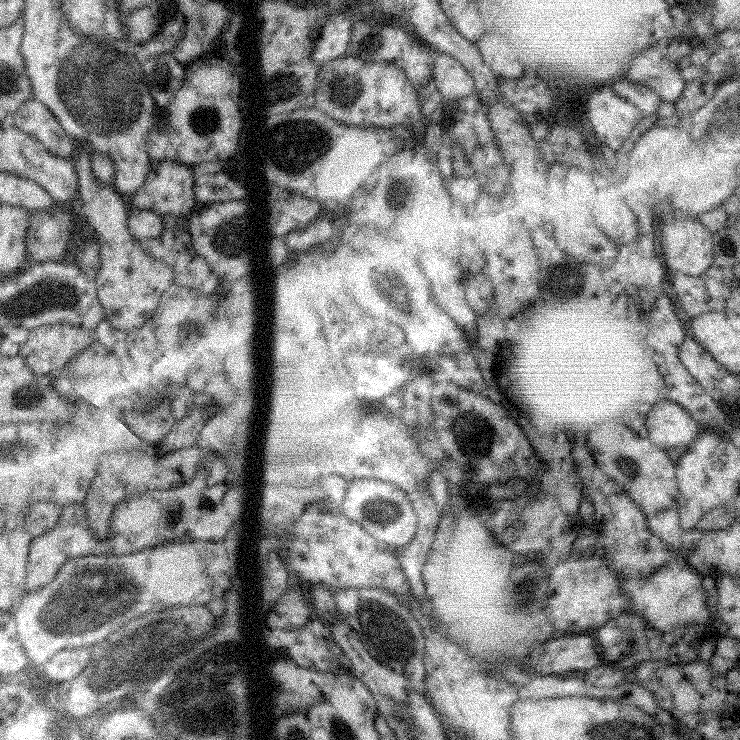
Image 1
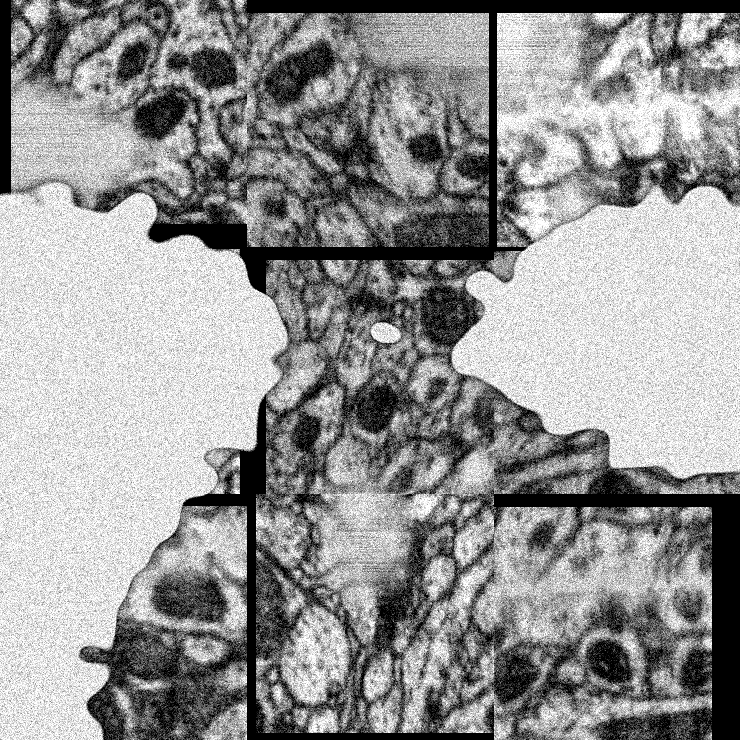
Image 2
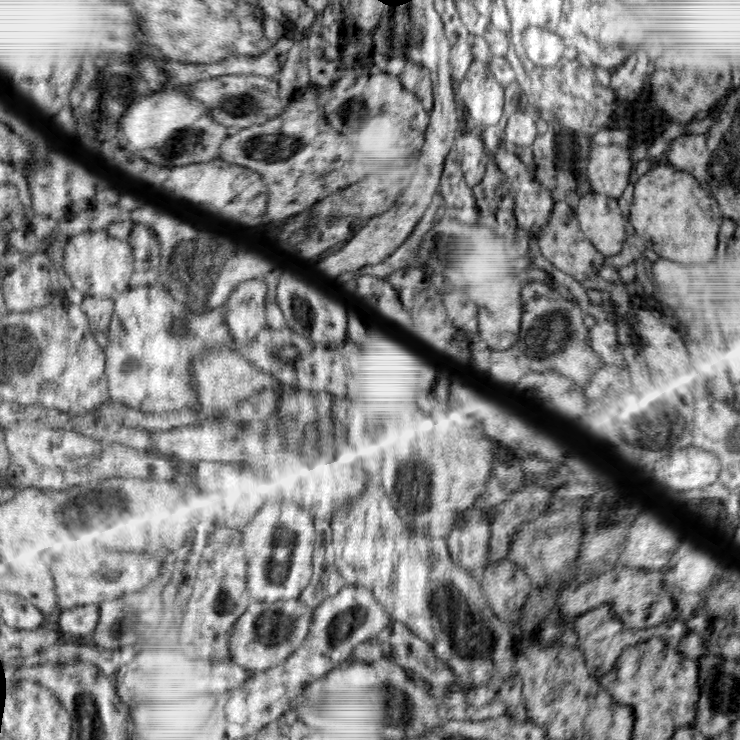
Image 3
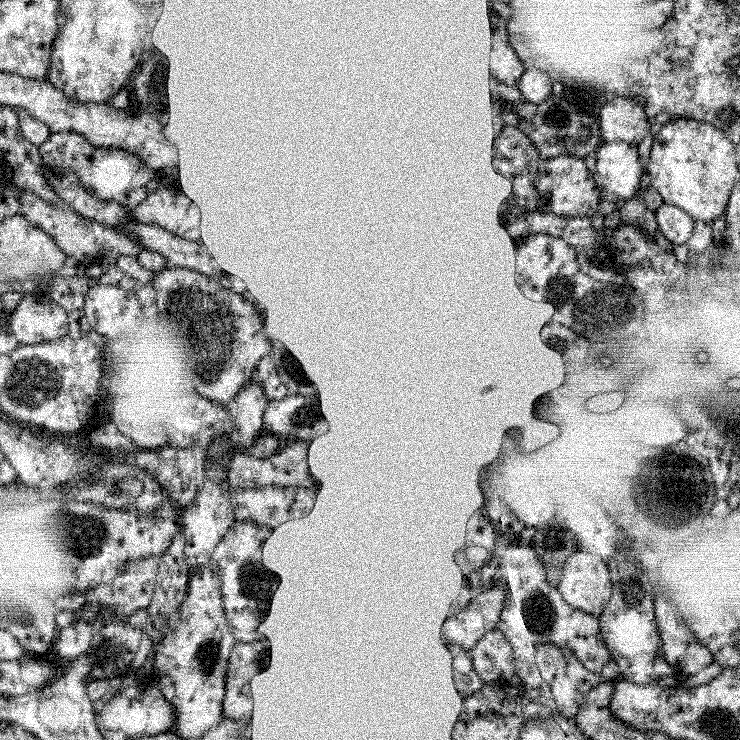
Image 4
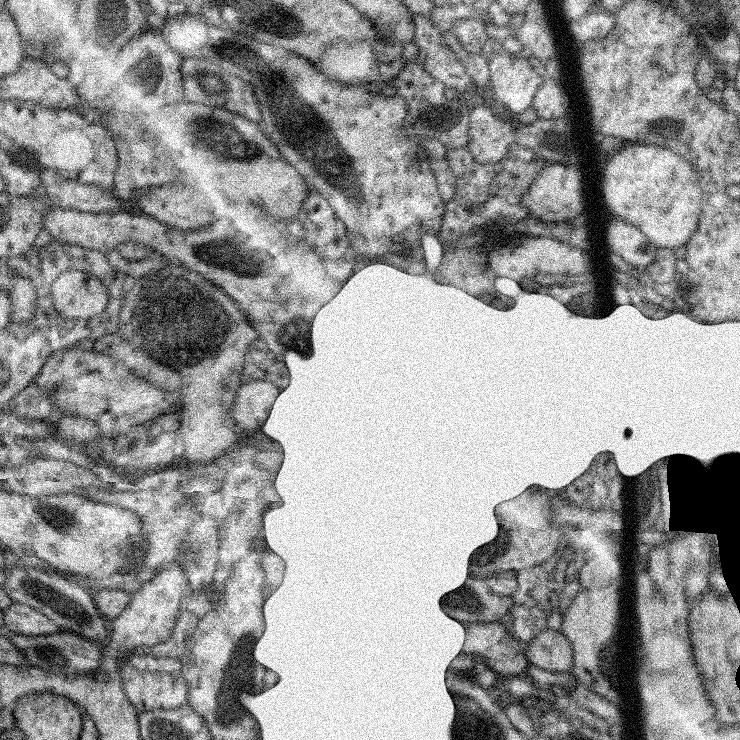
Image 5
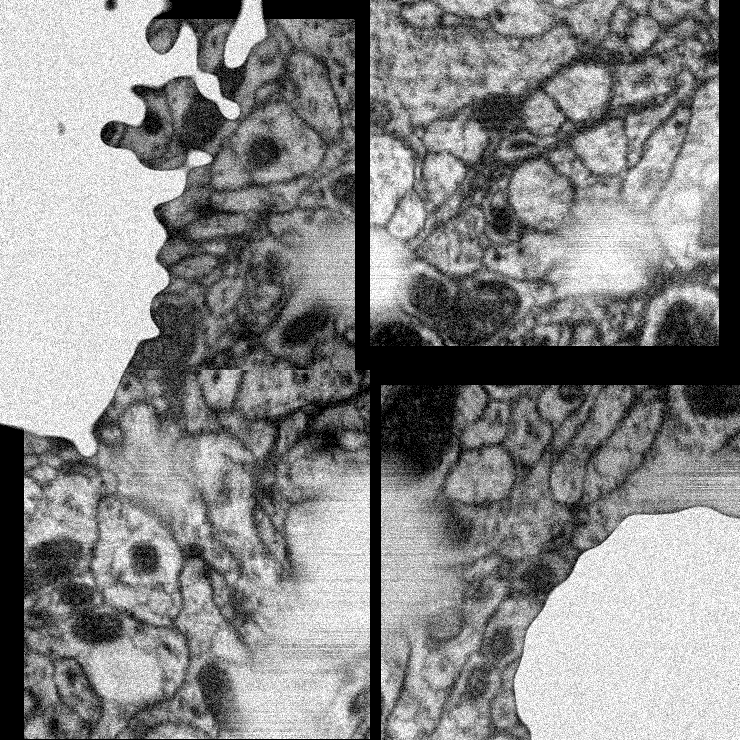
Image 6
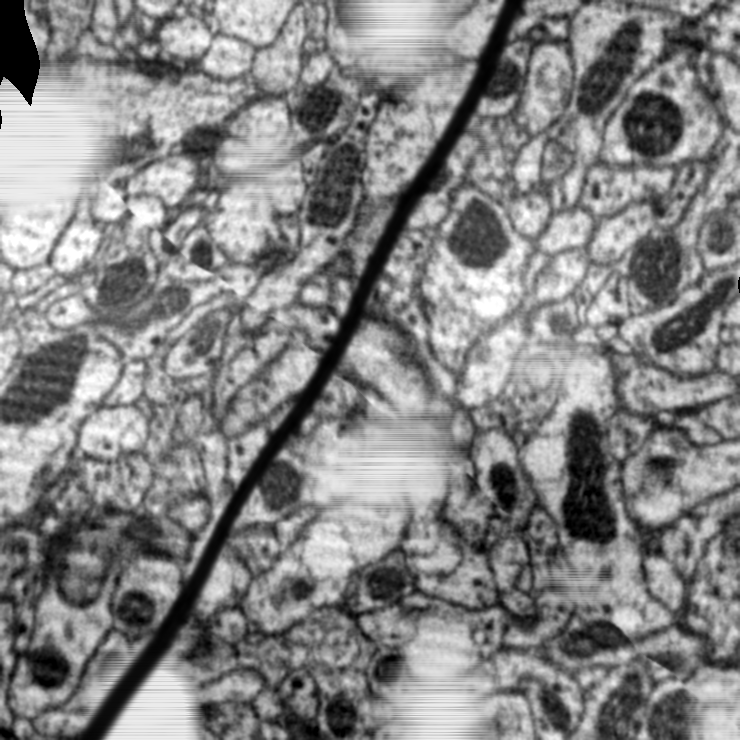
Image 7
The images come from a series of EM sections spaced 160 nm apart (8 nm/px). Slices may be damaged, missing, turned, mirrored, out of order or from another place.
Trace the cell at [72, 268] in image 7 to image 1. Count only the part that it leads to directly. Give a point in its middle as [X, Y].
[689, 247]

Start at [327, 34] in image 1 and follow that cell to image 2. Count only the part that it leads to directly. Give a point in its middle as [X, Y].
[129, 12]

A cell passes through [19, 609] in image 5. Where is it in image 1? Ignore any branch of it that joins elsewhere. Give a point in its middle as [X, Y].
[1, 651]

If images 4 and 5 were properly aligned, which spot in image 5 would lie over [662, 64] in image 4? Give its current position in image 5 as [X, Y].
[613, 80]

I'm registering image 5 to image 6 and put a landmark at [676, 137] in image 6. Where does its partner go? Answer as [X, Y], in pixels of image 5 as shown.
[415, 138]

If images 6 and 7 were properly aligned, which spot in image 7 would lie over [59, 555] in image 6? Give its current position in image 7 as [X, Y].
[374, 537]

